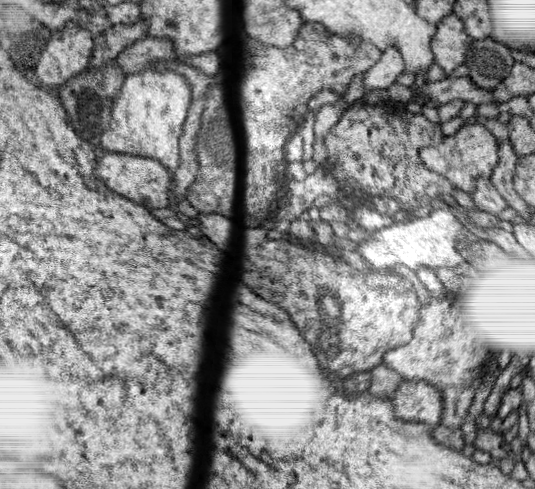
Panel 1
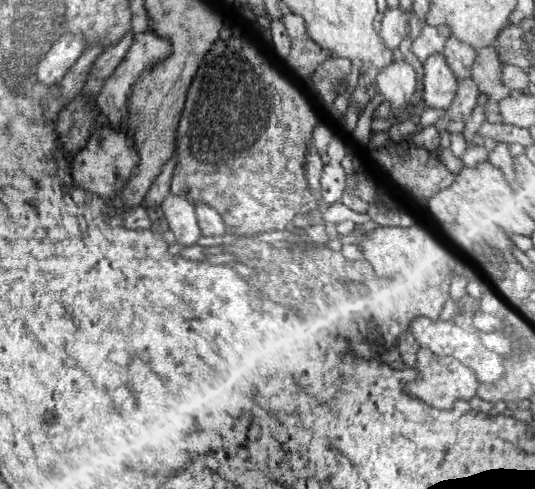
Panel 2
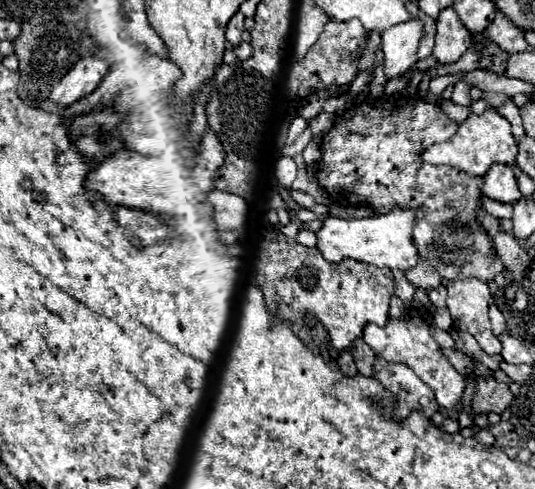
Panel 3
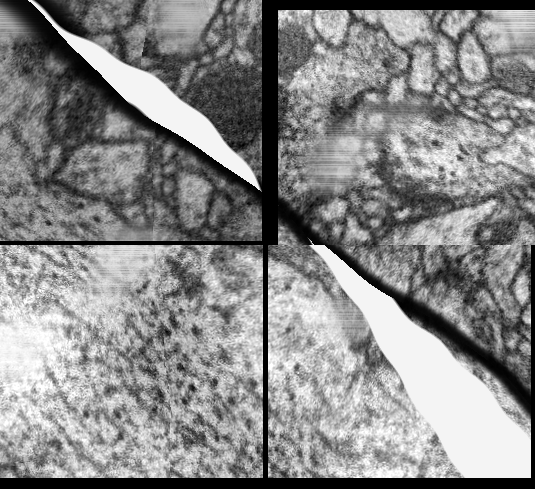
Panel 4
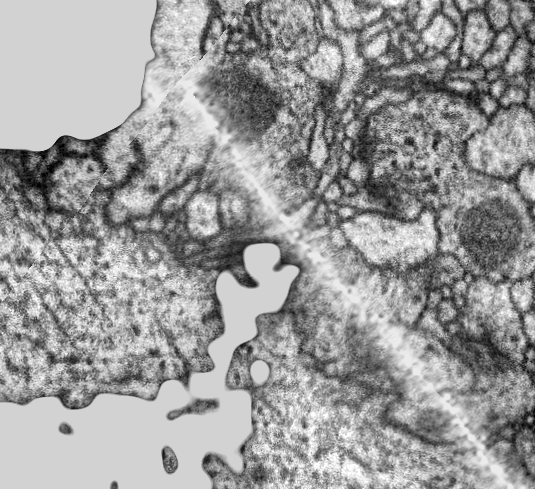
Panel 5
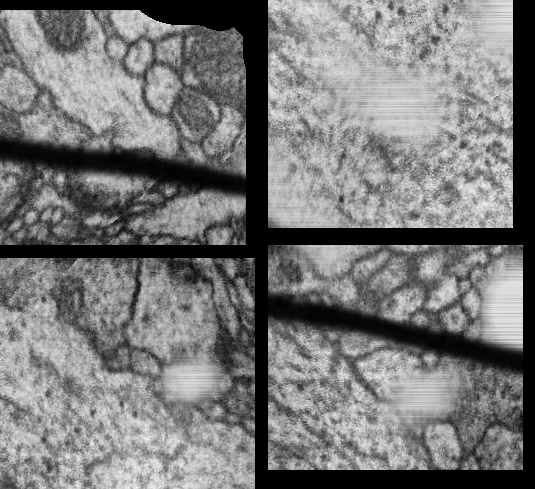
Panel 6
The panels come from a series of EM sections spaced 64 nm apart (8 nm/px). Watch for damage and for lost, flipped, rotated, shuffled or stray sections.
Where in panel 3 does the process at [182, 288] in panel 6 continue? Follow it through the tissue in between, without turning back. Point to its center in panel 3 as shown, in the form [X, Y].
[410, 342]

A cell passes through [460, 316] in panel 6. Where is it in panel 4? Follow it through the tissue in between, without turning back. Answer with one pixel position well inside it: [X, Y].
[215, 34]

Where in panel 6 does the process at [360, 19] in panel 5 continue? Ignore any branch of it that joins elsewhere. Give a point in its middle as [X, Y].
[14, 89]

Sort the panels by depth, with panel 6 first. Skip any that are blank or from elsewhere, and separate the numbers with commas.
6, 1, 4, 3, 2, 5

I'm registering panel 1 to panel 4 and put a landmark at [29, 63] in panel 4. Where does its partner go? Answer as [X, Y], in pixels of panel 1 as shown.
[23, 76]

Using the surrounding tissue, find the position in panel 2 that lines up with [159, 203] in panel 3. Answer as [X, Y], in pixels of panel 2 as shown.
[119, 189]

